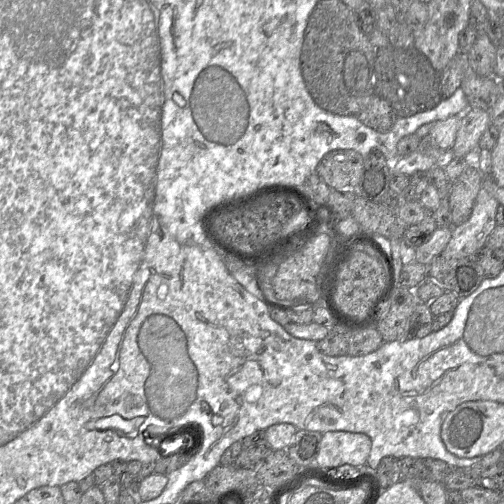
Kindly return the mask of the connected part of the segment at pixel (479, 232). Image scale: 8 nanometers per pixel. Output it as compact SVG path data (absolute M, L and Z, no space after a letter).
M483 187L478 192L468 219L453 226L449 242L442 251L444 257L470 256L485 246L496 223L498 201Z

